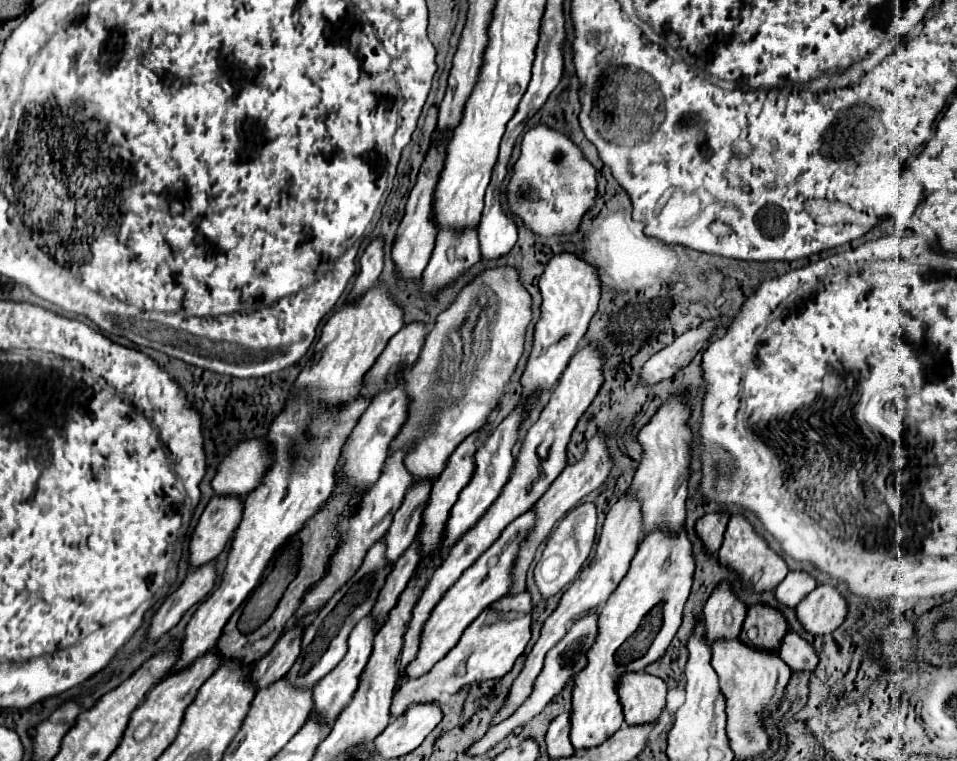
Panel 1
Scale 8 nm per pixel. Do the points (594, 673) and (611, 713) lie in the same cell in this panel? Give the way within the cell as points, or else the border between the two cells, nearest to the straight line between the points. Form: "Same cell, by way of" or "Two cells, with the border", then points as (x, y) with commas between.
Same cell, by way of (601, 697), (613, 710)

